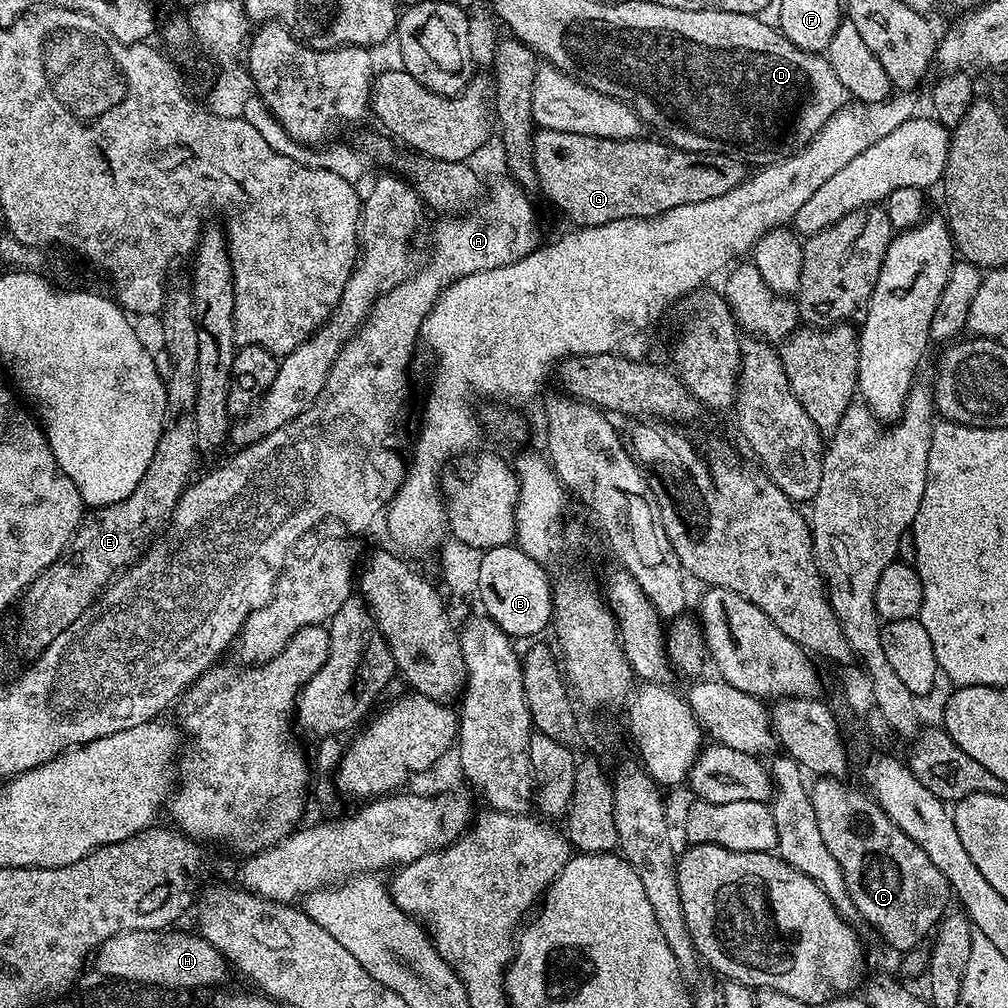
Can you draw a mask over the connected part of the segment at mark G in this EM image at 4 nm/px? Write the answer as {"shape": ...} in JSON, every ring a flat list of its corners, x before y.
{"shape":[[540,128,532,137,532,161,539,191,544,191,552,199,553,206,569,220,569,225,589,228,631,216,658,216,671,208,713,200,734,190,745,179,746,172,740,169,743,167,733,157,687,152,684,148,675,148,673,144,665,144,656,138,644,139,611,140]]}

